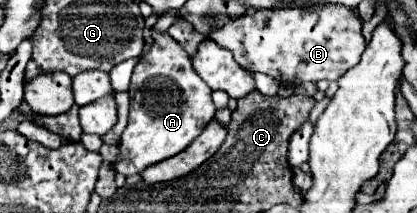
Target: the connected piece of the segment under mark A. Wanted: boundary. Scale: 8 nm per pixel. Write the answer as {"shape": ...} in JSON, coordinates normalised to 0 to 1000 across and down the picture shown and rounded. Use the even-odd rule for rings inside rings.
{"shape":[[[365,146],[365,221],[321,315],[307,446],[312,549],[288,653],[293,737],[273,765],[273,793],[302,831],[341,812],[350,784],[441,709],[518,531],[508,418],[470,352],[436,211],[384,146]]]}

